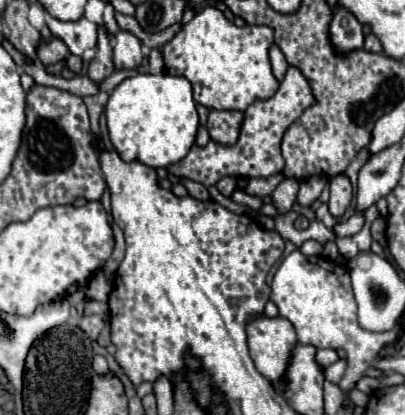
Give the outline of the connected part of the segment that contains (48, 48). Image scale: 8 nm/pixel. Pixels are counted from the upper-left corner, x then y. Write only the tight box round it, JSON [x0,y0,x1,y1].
[38,39,68,65]

